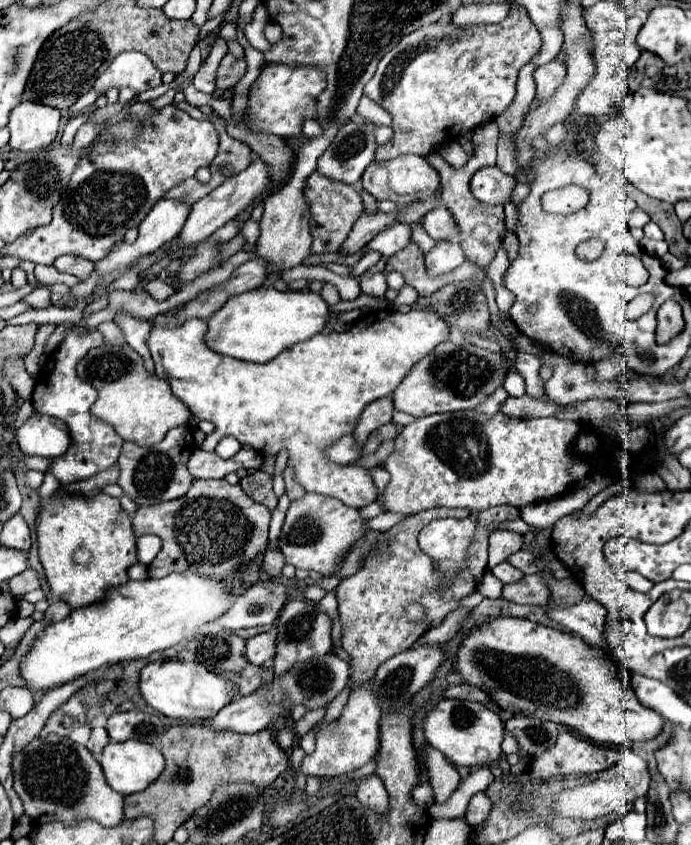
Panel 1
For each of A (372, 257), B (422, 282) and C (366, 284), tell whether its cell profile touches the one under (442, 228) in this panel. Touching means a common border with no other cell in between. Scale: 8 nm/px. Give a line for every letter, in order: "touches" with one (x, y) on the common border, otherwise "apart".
A: apart
B: apart
C: apart

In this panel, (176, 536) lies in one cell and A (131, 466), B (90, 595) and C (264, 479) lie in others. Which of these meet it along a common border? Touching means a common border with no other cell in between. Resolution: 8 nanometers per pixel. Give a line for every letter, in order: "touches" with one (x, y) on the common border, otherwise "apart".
A: touches (168, 500)
B: touches (133, 527)
C: touches (252, 498)

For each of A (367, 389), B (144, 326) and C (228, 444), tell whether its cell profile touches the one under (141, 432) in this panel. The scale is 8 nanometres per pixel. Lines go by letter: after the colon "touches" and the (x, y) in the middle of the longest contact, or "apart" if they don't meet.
A: touches (172, 392)
B: touches (140, 356)
C: apart

